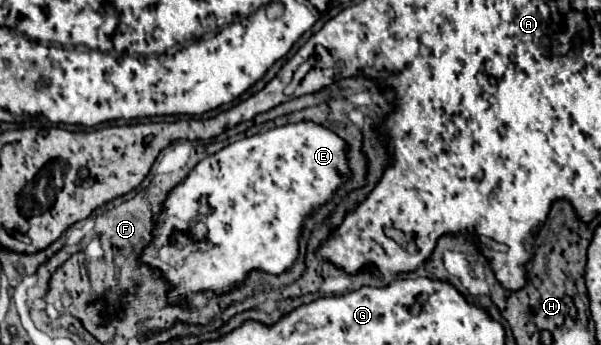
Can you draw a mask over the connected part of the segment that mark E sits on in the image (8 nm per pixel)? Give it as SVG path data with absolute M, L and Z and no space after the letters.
M303 120L303 122L285 124L285 126L267 130L267 132L263 132L263 134L255 134L255 136L249 136L249 138L241 138L241 140L237 140L237 142L225 146L223 150L219 150L219 152L215 152L215 154L203 158L203 160L187 174L187 178L185 178L183 182L179 182L179 184L171 190L171 194L167 194L167 198L163 200L163 210L161 210L161 214L167 212L167 214L175 214L175 216L195 216L197 210L199 210L199 206L201 206L201 202L205 202L205 204L207 204L207 212L209 212L209 214L205 216L205 238L213 244L213 250L209 250L207 254L203 254L203 258L199 258L197 274L191 274L191 272L187 272L187 270L175 270L175 268L163 264L163 262L153 254L153 248L151 248L151 246L147 246L147 250L143 250L143 254L139 254L139 264L141 264L141 266L149 266L149 268L153 268L153 270L157 270L157 272L161 274L161 278L169 284L167 304L169 304L169 306L179 306L179 308L191 308L193 296L199 294L199 292L211 292L211 294L215 294L215 296L219 296L219 290L231 292L233 288L243 286L245 280L247 280L247 276L249 276L251 272L267 272L267 274L283 274L283 272L287 272L287 270L295 264L295 260L297 260L297 254L299 254L299 236L301 236L301 232L303 232L305 218L311 214L311 210L315 210L315 208L319 208L319 206L331 202L333 194L351 178L349 160L347 160L347 150L349 150L349 144L347 144L341 136L337 136L331 128L321 126L321 124L317 124L317 122L311 122L311 120Z

